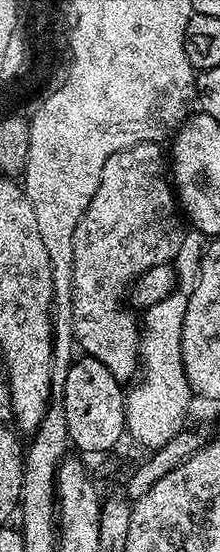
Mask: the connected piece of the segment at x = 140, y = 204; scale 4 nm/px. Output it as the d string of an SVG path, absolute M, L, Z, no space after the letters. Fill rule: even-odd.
M140 143L134 147L123 149L119 153L115 153L111 157L107 157L107 165L103 165L103 177L99 181L99 189L95 193L95 197L91 197L91 205L87 205L87 209L83 213L83 217L79 221L79 225L75 229L75 261L73 262L73 337L79 344L86 356L91 359L97 359L103 365L107 365L107 373L111 373L111 377L115 377L118 383L125 385L130 382L138 374L141 366L141 332L139 319L132 315L134 312L128 306L121 307L121 302L126 302L127 292L136 283L137 279L147 269L151 269L155 265L163 265L164 263L172 264L176 260L179 253L179 245L183 234L182 216L179 214L179 203L175 198L174 188L171 186L170 180L167 178L167 159L161 156L161 143Z

